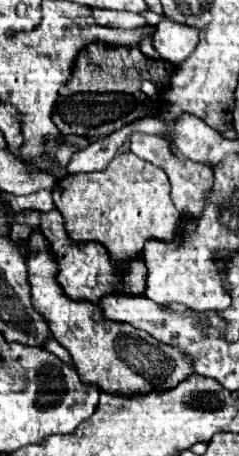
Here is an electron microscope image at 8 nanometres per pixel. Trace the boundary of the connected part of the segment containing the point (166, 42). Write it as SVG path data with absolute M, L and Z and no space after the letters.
M163 16L163 20L157 24L157 32L153 36L153 46L161 54L161 58L181 64L187 60L187 56L193 54L199 42L199 30L177 24Z

